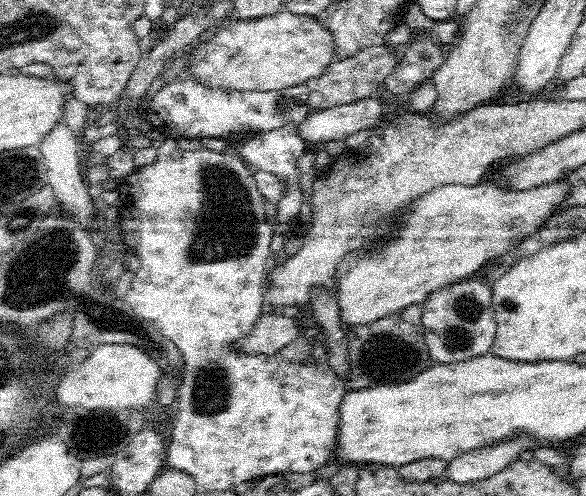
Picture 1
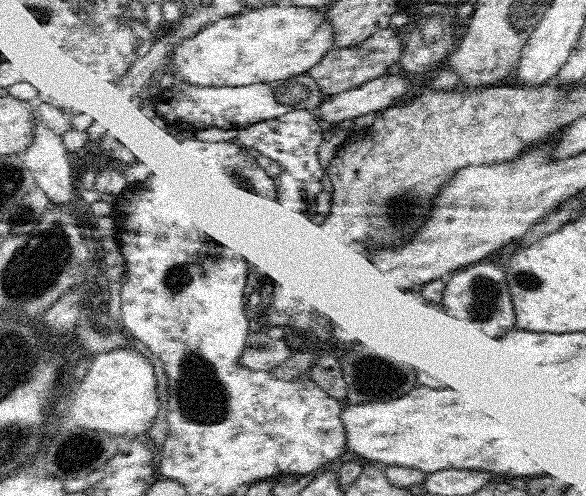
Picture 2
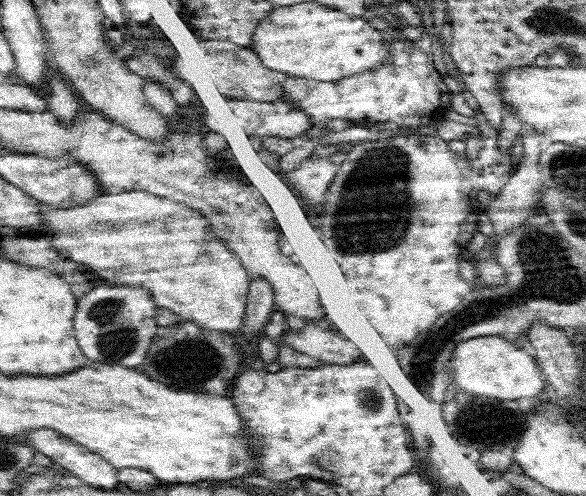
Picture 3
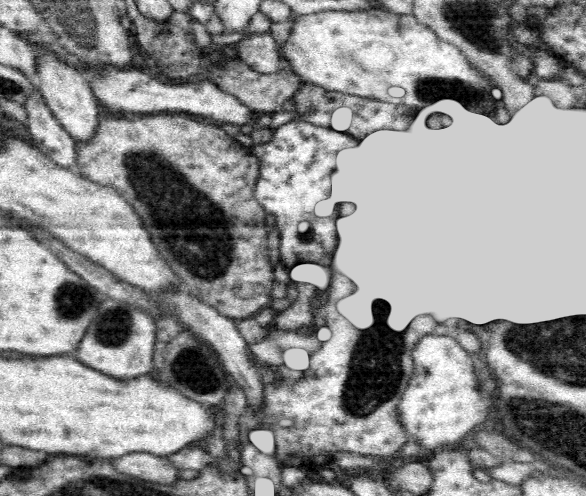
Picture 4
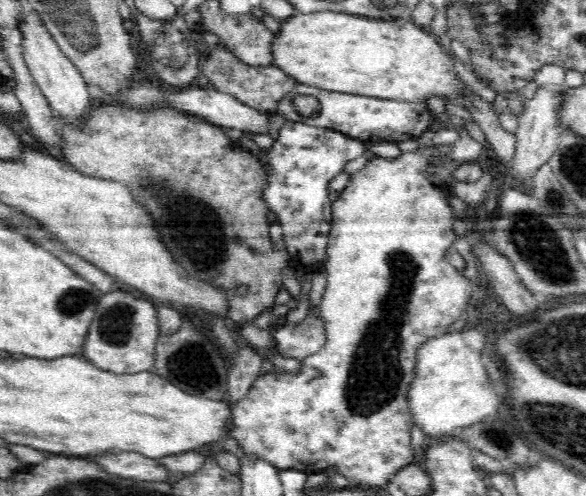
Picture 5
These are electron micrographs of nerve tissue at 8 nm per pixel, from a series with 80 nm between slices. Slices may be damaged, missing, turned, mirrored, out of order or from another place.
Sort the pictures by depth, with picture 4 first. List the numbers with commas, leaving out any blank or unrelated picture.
4, 5, 2, 1, 3

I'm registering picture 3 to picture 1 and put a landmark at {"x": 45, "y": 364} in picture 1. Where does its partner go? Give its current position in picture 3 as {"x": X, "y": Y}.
{"x": 550, "y": 357}

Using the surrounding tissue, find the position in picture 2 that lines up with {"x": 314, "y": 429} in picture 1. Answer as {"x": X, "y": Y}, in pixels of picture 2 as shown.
{"x": 311, "y": 433}

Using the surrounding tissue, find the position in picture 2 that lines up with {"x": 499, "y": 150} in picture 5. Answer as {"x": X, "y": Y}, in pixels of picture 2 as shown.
{"x": 76, "y": 163}

